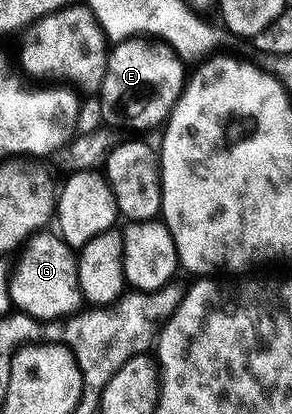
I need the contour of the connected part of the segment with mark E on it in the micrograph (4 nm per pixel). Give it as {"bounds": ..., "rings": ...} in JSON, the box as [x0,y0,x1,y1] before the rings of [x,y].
{"bounds":[102,37,188,133],"rings":[[[135,37],[117,40],[109,48],[104,69],[102,115],[114,129],[127,127],[130,133],[146,133],[149,127],[161,128],[188,78],[187,64],[160,39]]]}

